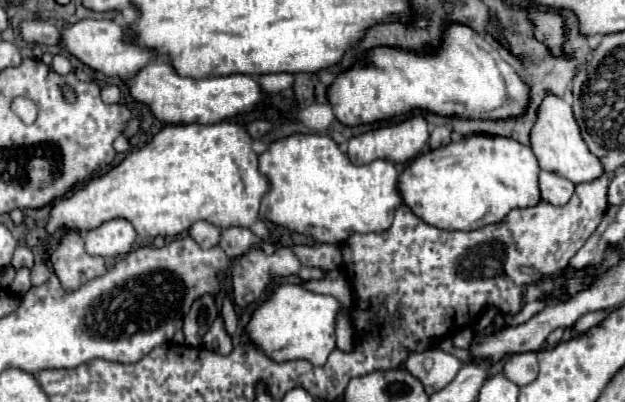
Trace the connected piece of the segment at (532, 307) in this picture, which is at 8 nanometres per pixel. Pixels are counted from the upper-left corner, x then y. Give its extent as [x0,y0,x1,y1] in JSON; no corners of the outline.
[509,298,546,326]

